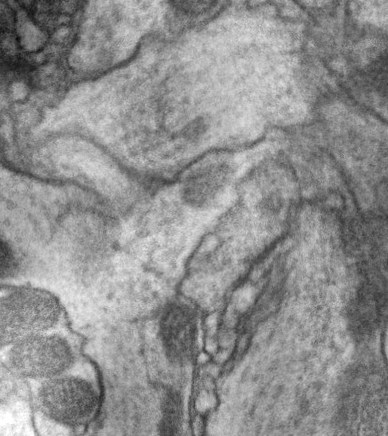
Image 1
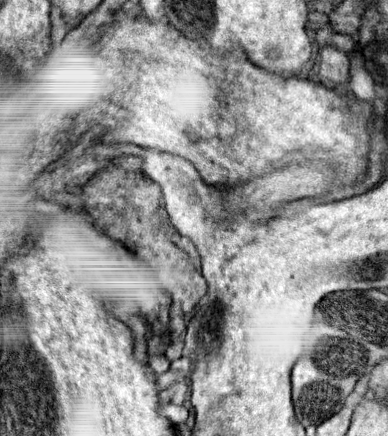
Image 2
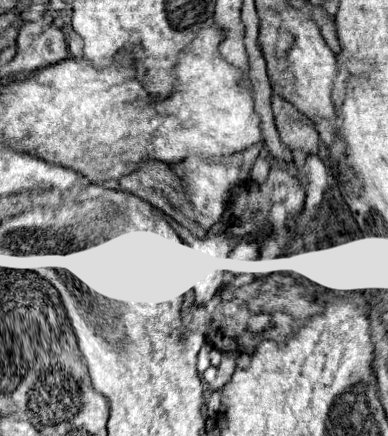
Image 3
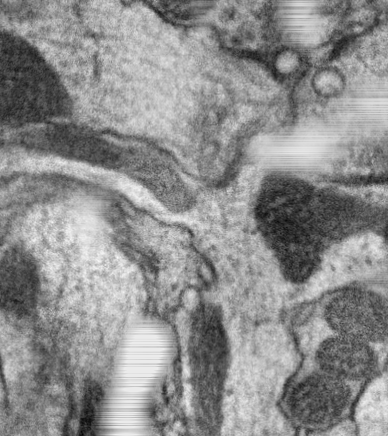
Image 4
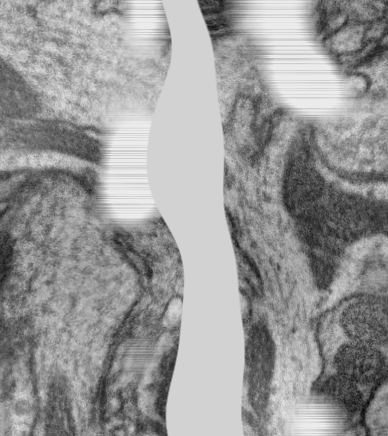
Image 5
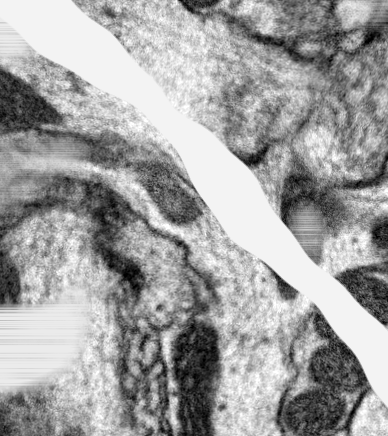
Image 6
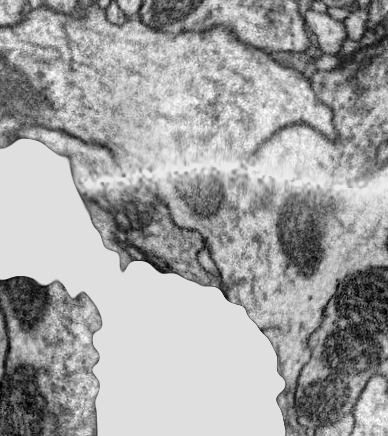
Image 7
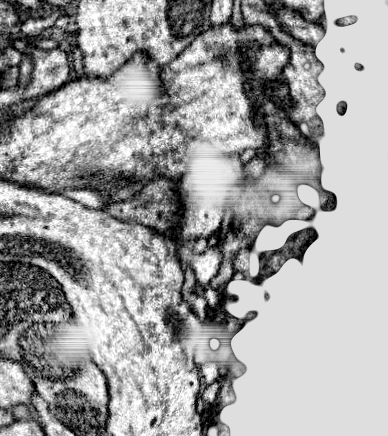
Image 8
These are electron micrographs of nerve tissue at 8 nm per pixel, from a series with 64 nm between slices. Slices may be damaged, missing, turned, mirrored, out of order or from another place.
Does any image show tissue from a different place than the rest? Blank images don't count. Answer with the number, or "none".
none

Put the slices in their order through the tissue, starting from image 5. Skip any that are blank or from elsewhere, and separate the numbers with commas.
5, 4, 6, 7, 1, 2, 8, 3

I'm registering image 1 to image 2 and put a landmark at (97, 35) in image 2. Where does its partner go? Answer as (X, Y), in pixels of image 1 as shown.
(296, 31)

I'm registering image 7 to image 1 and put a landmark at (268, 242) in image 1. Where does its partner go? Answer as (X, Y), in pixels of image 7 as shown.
(144, 248)

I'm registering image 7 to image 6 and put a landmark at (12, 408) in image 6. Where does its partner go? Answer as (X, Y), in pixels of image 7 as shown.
(40, 378)

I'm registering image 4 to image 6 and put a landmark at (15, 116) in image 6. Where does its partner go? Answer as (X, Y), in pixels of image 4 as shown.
(31, 108)

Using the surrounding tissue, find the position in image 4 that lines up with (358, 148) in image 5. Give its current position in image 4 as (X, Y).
(353, 151)

